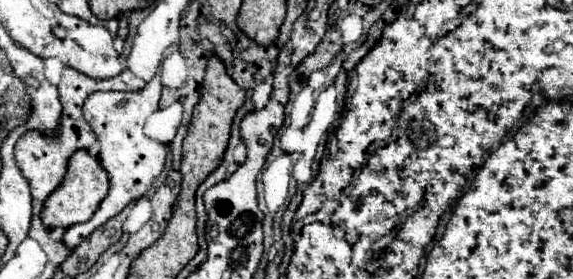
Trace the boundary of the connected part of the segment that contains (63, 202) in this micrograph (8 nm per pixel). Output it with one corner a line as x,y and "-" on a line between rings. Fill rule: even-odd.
80,149
80,151
76,151
70,157
68,173
66,173
66,179
64,179
62,187
58,187
58,191
54,191
46,199
44,211
42,211
42,221
50,229
54,229
54,227
70,227
70,225
76,225
76,223
84,223
100,207
100,203
108,195
108,189
110,189
110,179
108,179
106,169
102,167
102,163
98,161
98,157
92,157
86,149

